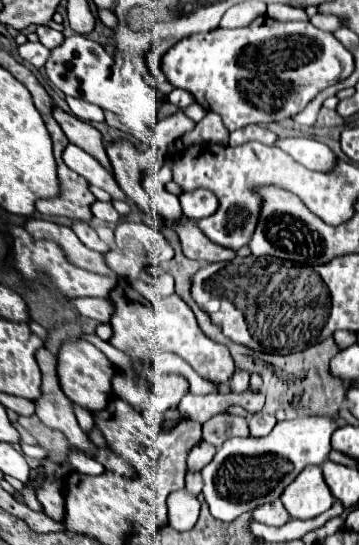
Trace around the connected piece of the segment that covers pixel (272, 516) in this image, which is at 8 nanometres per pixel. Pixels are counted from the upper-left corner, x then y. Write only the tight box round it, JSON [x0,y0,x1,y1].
[253,500,289,526]

